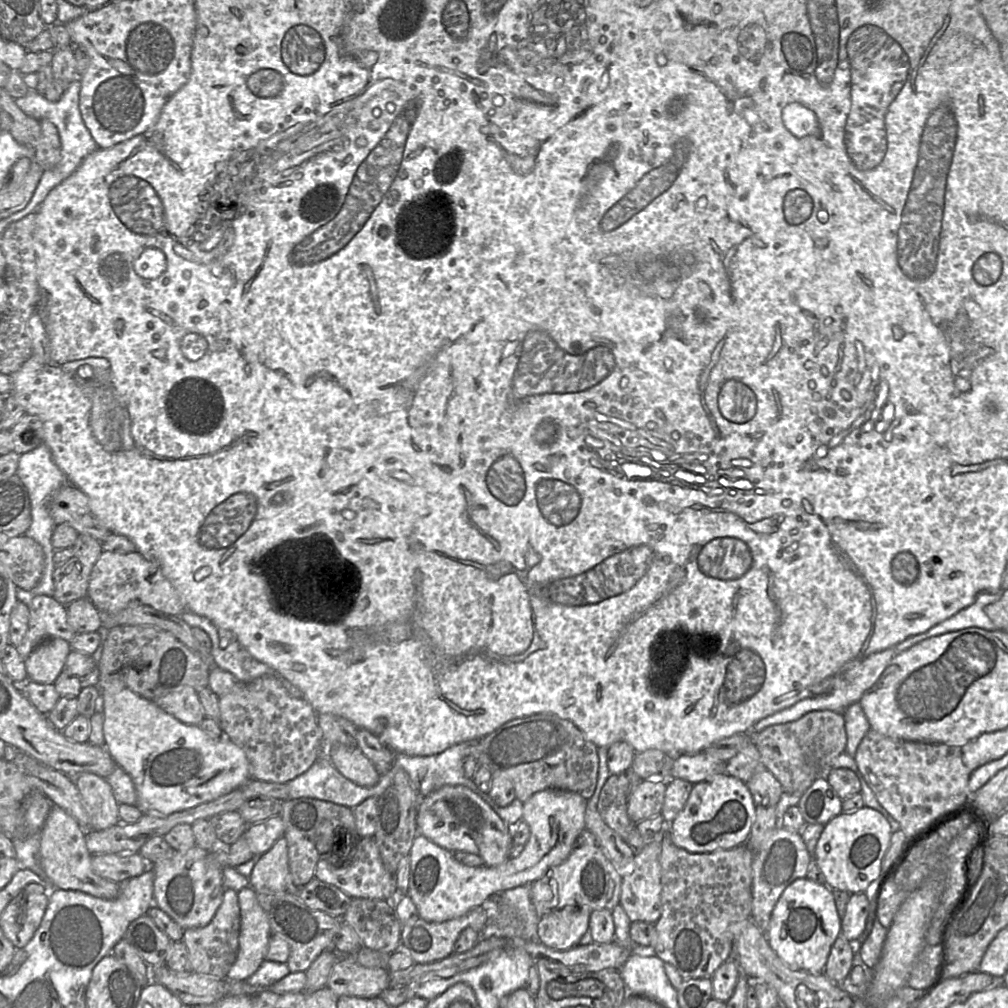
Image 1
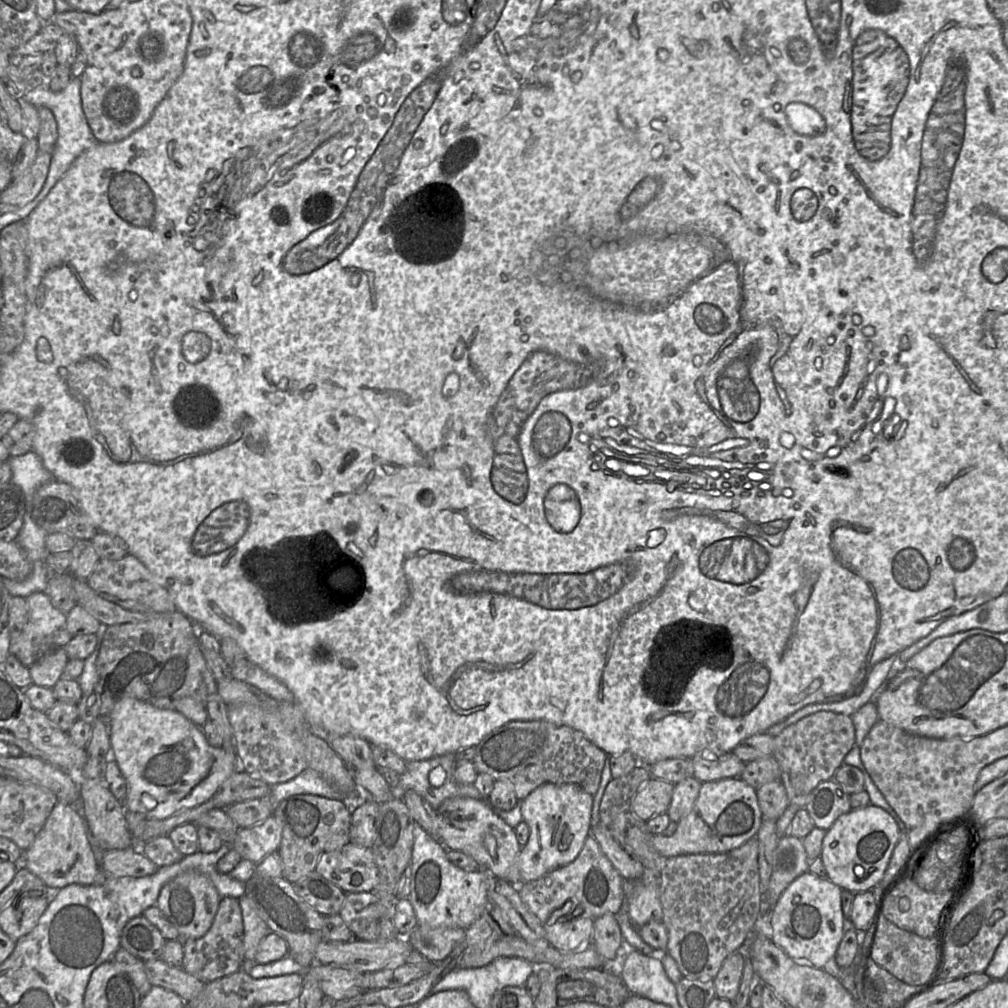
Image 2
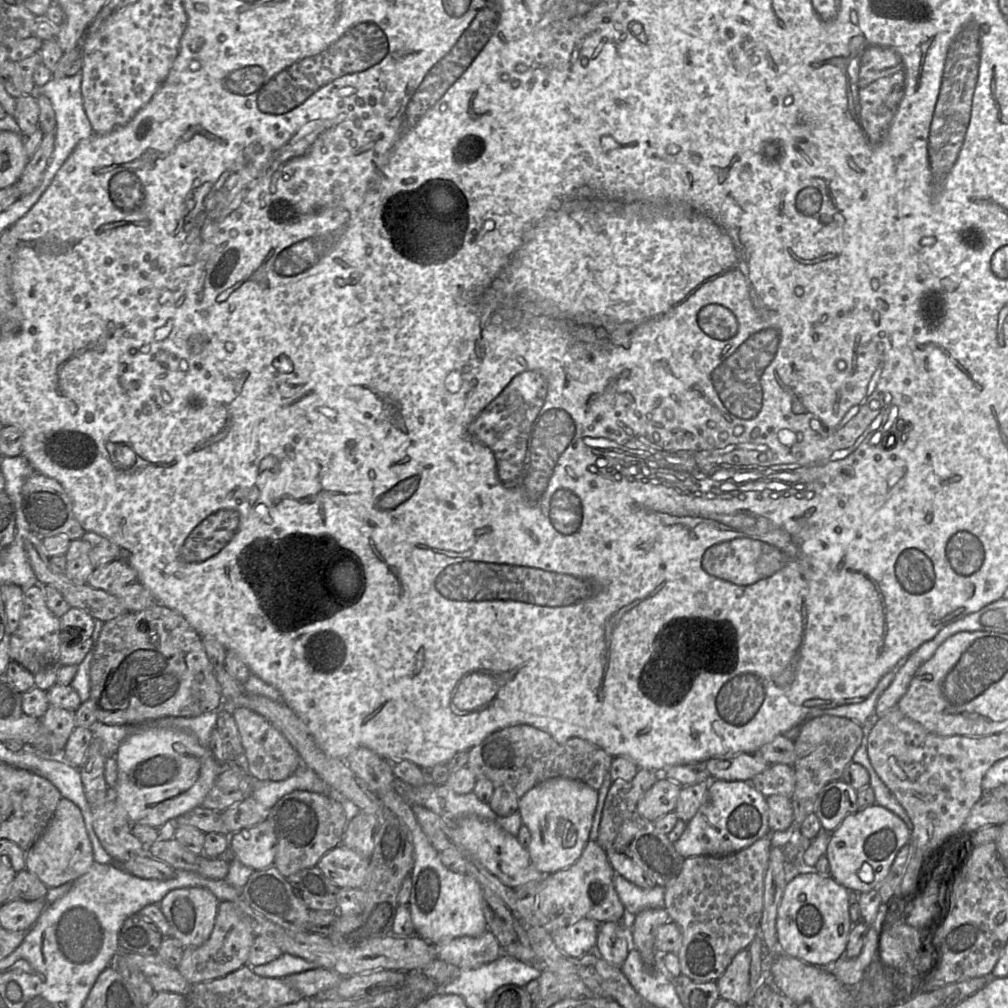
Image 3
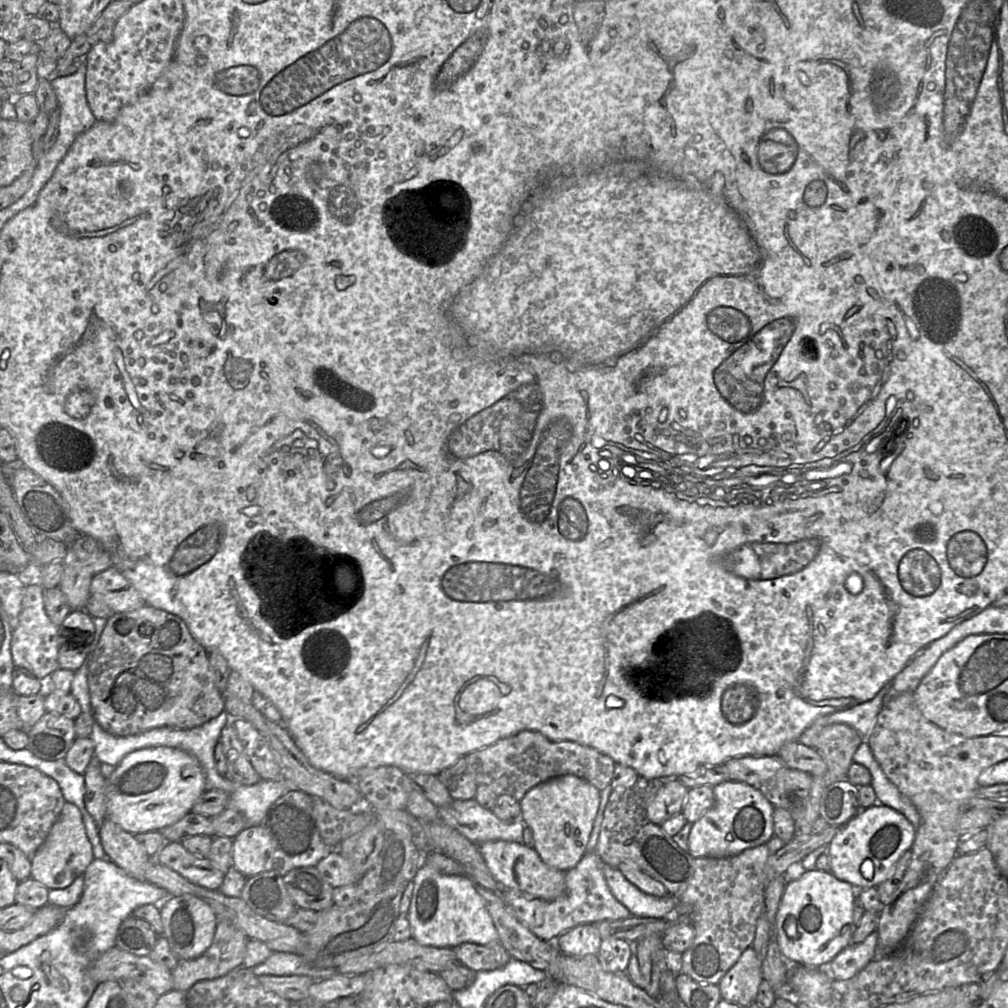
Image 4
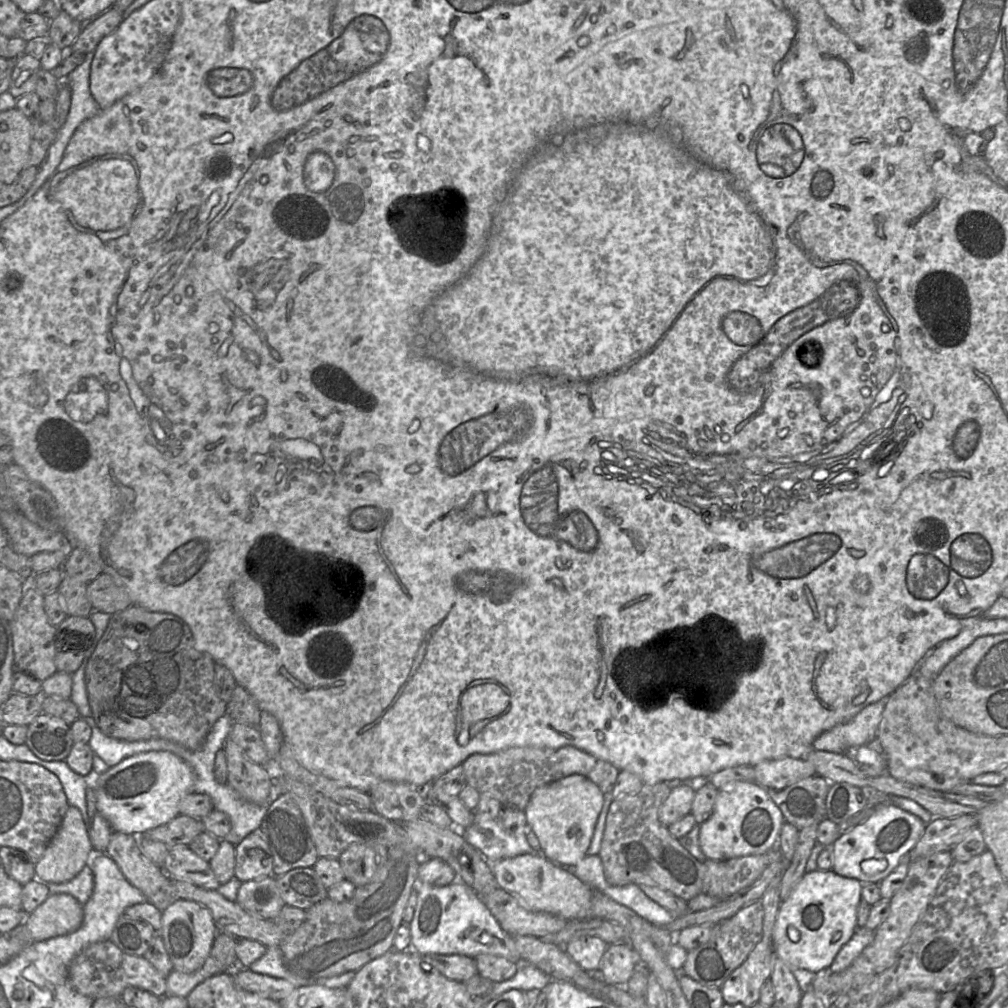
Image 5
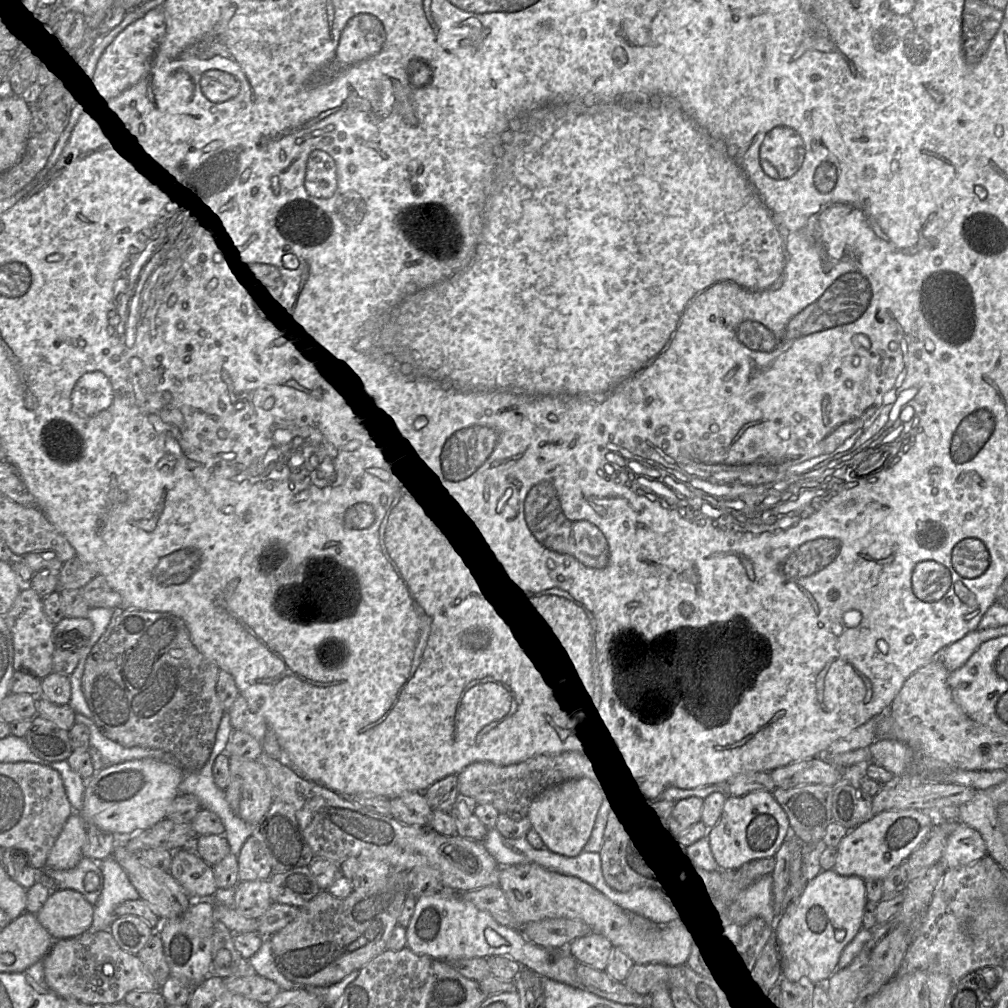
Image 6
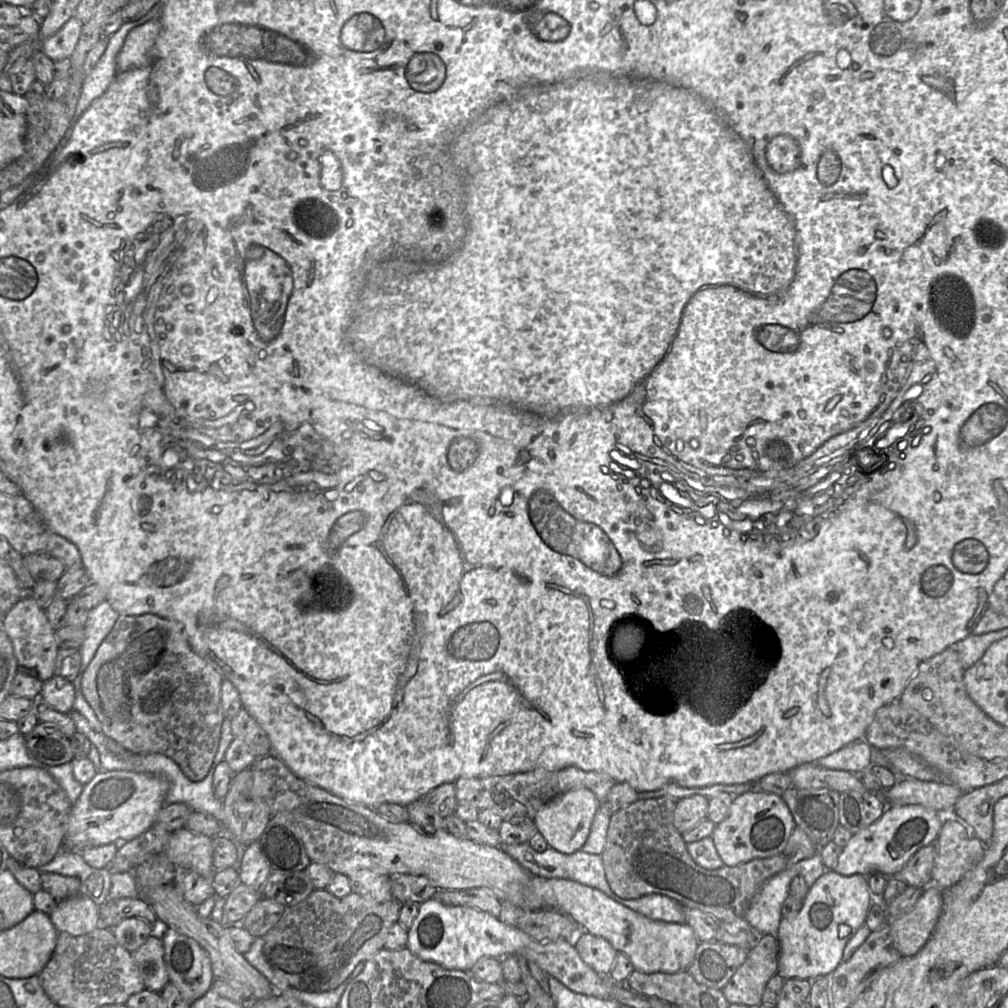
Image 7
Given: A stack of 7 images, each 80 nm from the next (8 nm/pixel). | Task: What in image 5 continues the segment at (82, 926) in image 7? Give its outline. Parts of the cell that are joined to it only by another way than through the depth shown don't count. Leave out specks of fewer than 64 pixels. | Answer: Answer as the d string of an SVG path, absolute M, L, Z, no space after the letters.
M50 894L30 915L24 924L33 941L43 941L76 931L84 918L83 905L69 894Z

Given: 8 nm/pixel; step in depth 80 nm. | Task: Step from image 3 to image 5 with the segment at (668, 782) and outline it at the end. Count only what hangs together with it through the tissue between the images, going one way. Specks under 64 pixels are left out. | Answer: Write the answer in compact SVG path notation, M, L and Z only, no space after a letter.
M687 784L674 787L658 812L660 822L668 827L691 813L694 789Z

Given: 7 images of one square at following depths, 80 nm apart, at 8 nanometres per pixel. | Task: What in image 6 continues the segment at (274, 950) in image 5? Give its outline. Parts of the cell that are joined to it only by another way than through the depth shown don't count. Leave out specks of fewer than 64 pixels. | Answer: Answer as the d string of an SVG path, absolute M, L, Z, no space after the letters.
M270 938L263 939L260 949L249 959L249 962L257 975L272 980L282 991L305 987L305 985L299 985L290 981L278 970L272 952Z

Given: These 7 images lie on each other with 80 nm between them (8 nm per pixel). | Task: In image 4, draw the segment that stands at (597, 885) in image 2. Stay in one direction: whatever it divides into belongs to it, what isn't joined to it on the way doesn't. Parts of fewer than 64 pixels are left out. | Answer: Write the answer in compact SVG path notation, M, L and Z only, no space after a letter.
M586 852L578 864L565 872L565 891L555 900L534 898L516 889L504 889L504 900L514 916L534 935L553 942L562 933L584 924L631 917L630 911L612 894L603 873L604 862L596 852Z

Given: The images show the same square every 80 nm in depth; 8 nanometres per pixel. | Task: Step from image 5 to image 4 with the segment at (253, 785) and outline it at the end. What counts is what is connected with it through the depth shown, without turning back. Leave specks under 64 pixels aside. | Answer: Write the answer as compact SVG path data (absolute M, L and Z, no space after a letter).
M231 722L222 729L220 742L226 756L227 772L225 777L227 779L243 785L253 785L262 780L245 753Z

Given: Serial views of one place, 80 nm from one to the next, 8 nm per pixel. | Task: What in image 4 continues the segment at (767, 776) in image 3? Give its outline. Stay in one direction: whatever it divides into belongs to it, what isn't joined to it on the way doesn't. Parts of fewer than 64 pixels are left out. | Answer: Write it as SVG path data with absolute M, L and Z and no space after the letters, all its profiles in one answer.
M785 766L764 781L759 790L774 807L786 809L795 820L808 804L812 777L808 772Z

